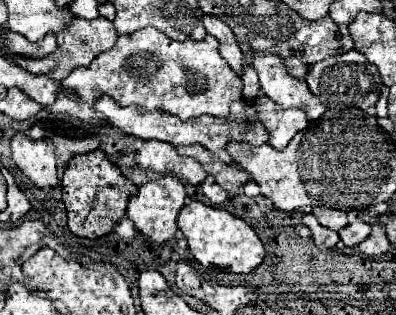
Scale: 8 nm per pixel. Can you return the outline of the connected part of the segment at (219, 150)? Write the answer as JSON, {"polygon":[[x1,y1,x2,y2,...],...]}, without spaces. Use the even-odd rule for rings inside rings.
{"polygon":[[103,97,95,103,95,109,99,109,101,113,107,115,107,119,111,121,111,125,119,127,125,135,131,135,131,137,137,137,137,139,159,139,159,141,167,141,171,145,203,145,205,149,209,149,213,155,217,155,221,161,225,161,227,165,233,163,233,157,227,153,227,143,231,141,243,141,243,143,249,143,253,147,259,147,263,143,269,143,269,133,267,129,263,127,259,115,257,115,257,109,255,105,249,101,235,101,231,105,231,111,225,119,219,119,219,117,211,117,211,115,203,115,203,117,195,117,195,119,189,119,189,121,181,121,173,115,167,115,167,113,141,113,139,109,135,109,133,105,131,107,121,107,121,105,115,105,113,101,109,101,109,97]]}

